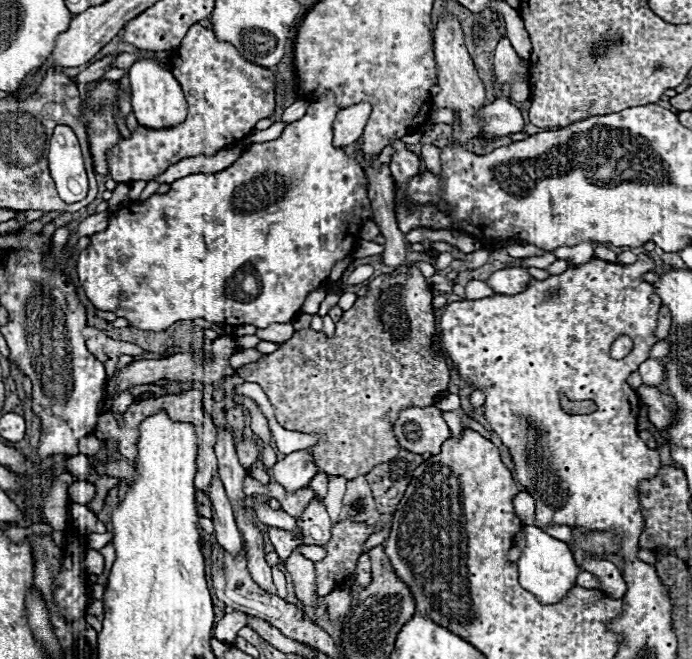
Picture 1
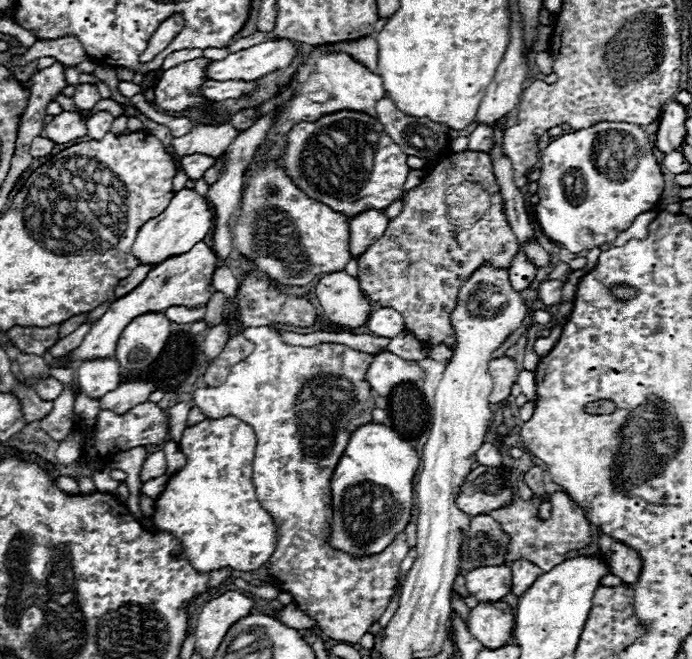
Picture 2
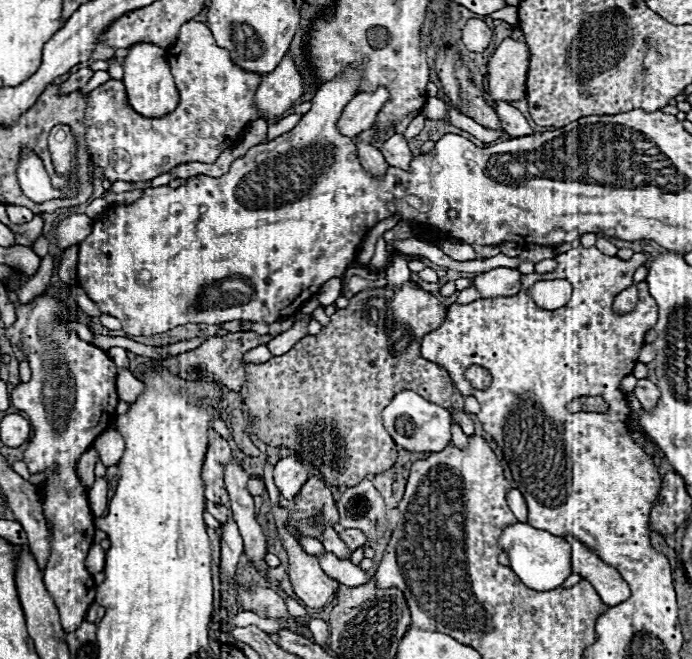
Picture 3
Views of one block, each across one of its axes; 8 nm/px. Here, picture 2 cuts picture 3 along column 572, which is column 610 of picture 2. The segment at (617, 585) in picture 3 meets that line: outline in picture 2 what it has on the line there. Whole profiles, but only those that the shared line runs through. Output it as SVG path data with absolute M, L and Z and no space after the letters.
M602 534L600 536L600 552L604 554L604 560L610 568L610 572L618 578L622 578L622 582L626 584L634 584L636 576L640 572L640 558L636 556L636 552L632 552L628 546L614 542L610 536Z

